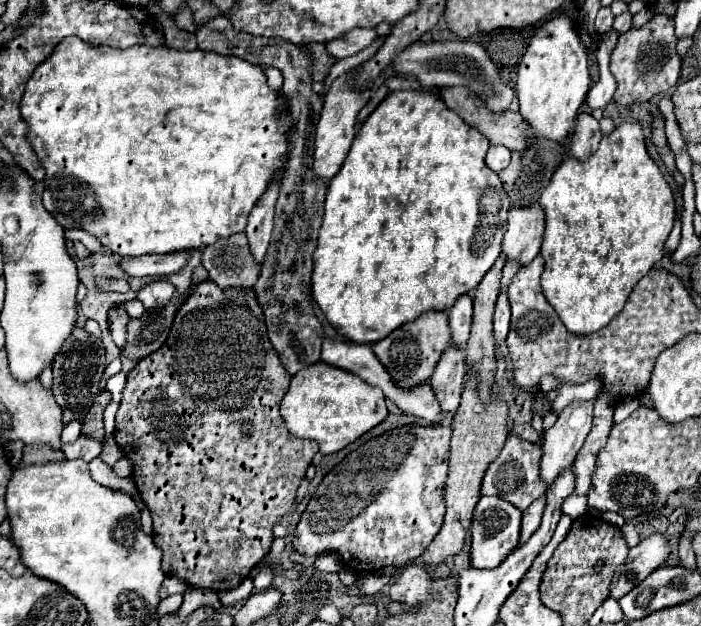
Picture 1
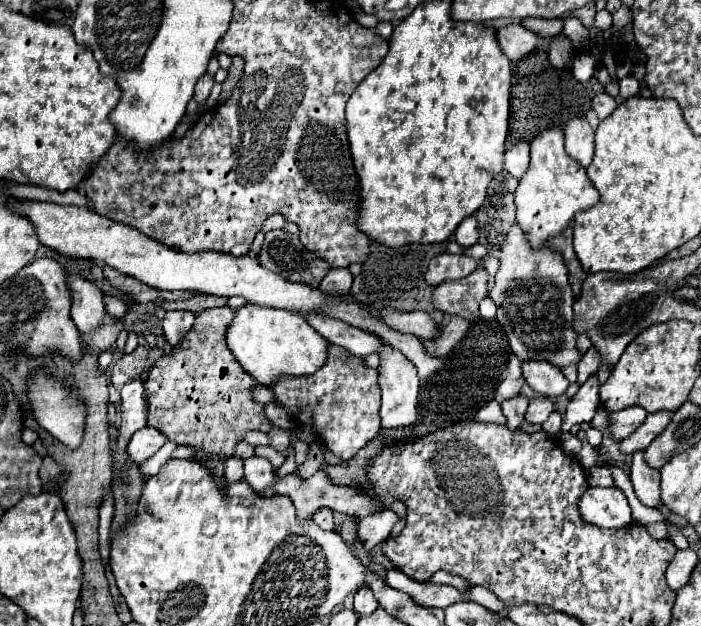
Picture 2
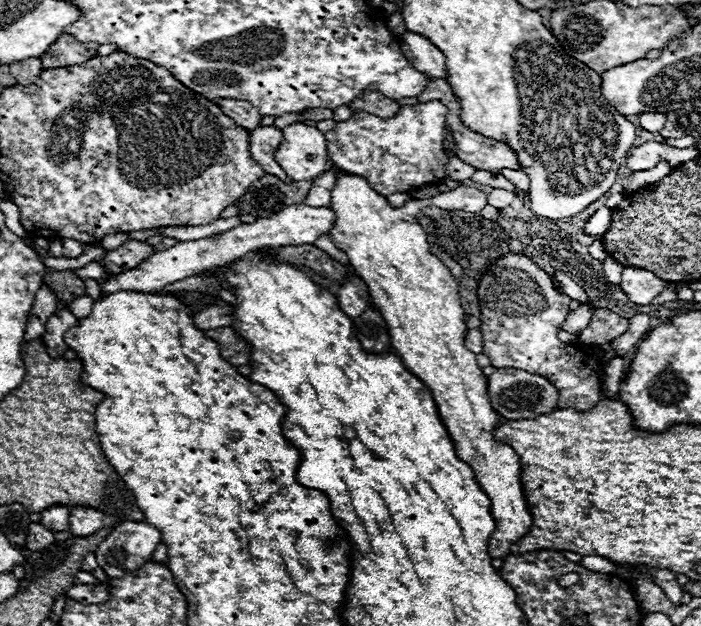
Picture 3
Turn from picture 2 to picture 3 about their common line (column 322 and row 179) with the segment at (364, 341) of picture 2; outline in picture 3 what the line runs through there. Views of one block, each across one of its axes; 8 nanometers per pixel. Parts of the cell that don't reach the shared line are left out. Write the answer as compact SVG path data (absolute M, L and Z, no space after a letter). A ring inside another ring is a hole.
M326 170L318 178L312 180L312 188L304 200L306 206L330 206L332 188L336 184L336 174L332 170Z

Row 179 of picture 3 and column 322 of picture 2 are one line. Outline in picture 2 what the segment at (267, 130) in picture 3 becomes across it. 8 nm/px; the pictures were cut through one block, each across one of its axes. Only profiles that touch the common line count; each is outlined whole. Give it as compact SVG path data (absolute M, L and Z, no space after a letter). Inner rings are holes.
M330 268L324 280L320 282L320 290L336 292L336 294L348 294L350 286L352 286L350 270L338 270L338 268Z

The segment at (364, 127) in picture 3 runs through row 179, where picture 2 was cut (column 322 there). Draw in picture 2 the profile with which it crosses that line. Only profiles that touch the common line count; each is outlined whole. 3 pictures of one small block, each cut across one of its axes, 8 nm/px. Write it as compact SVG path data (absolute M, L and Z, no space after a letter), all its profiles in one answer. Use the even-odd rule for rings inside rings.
M328 344L326 364L312 376L280 376L268 388L298 426L310 426L316 438L338 458L350 460L380 432L380 386L378 370L364 364L348 350Z

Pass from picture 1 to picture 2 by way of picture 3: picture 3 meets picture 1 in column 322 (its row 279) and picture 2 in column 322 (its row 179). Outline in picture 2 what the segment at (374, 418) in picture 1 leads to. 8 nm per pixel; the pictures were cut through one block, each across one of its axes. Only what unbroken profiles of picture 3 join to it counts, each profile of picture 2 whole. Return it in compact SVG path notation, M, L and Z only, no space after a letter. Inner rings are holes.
M246 304L236 310L234 320L226 330L226 340L240 366L264 386L280 374L314 374L314 370L318 370L324 364L328 346L328 340L322 334L318 334L302 314L252 304Z

